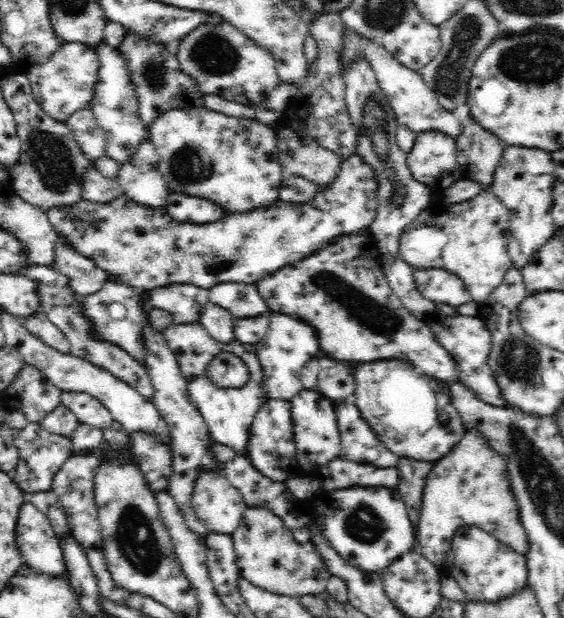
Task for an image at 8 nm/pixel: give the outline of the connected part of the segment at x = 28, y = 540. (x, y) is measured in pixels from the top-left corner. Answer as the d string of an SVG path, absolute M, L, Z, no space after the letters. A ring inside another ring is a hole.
M28 499L18 510L18 536L16 544L30 568L50 574L63 576L66 563L63 550L54 529L50 526L48 517L38 510Z

